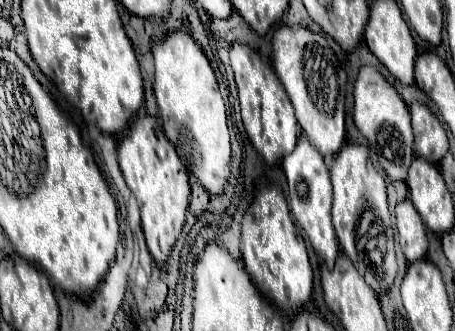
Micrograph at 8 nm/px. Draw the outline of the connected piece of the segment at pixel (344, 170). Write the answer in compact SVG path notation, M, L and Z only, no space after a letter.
M344 143L340 153L334 157L330 177L334 187L332 223L340 249L348 255L348 259L352 259L352 265L382 301L388 295L398 271L394 233L386 203L386 183L370 161L370 149L356 143Z

